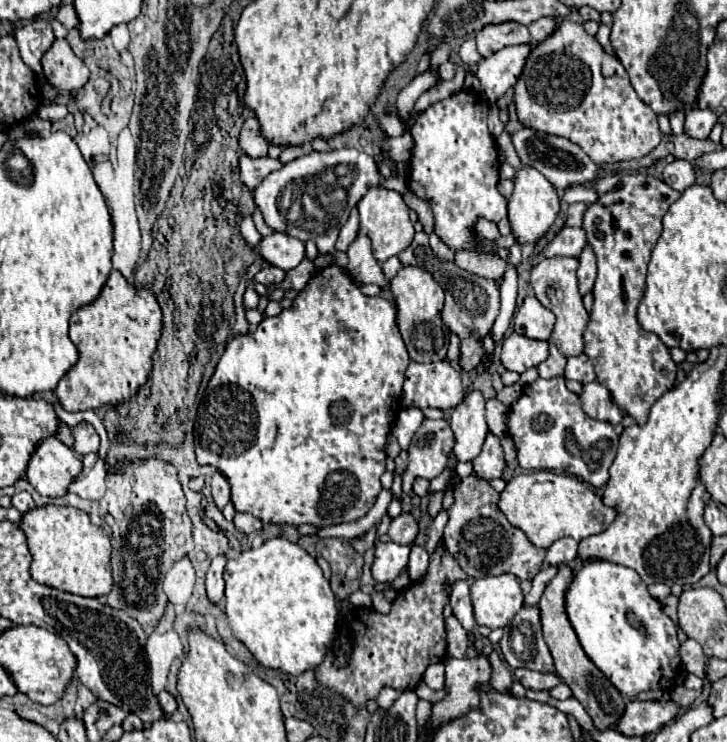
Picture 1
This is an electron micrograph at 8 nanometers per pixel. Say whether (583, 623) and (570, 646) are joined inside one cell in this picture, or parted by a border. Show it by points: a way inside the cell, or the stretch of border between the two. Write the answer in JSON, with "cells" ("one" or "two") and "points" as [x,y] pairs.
{"cells":"two","points":[[576,571],[575,577],[566,593],[566,613],[586,655],[626,700]]}

